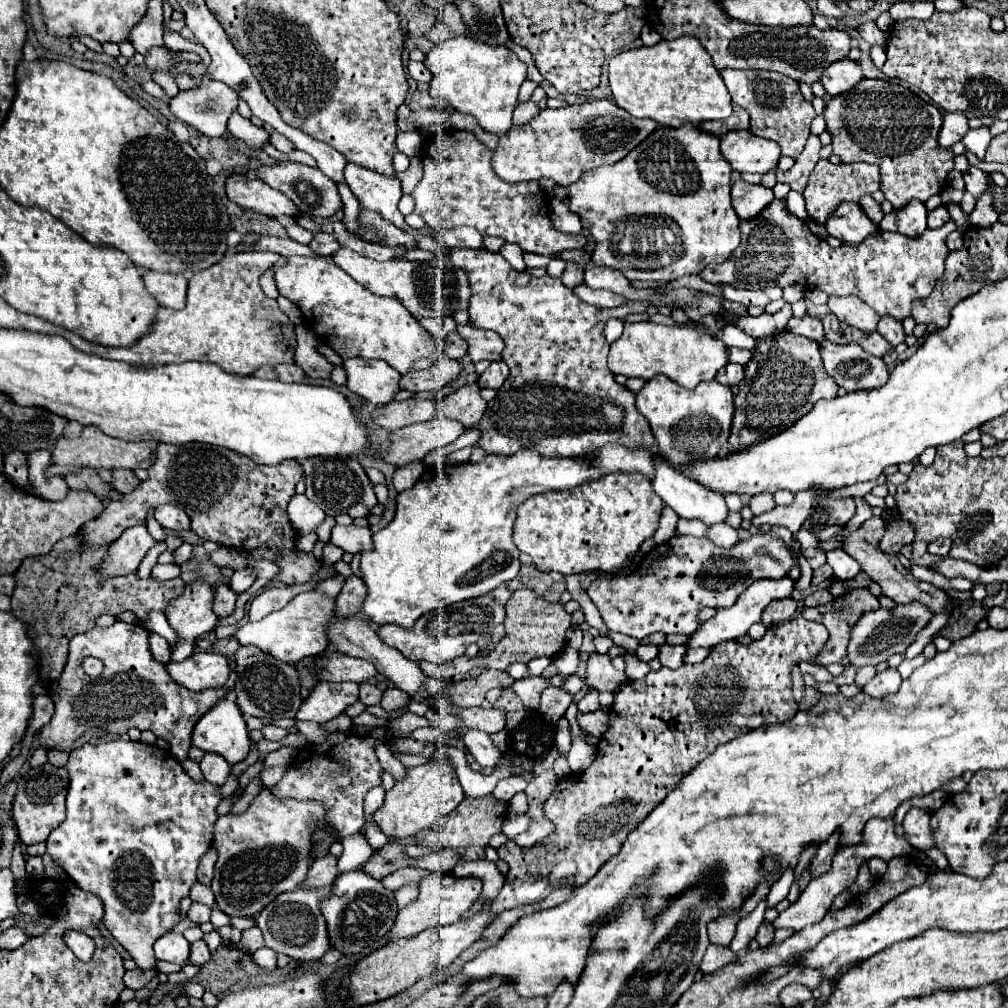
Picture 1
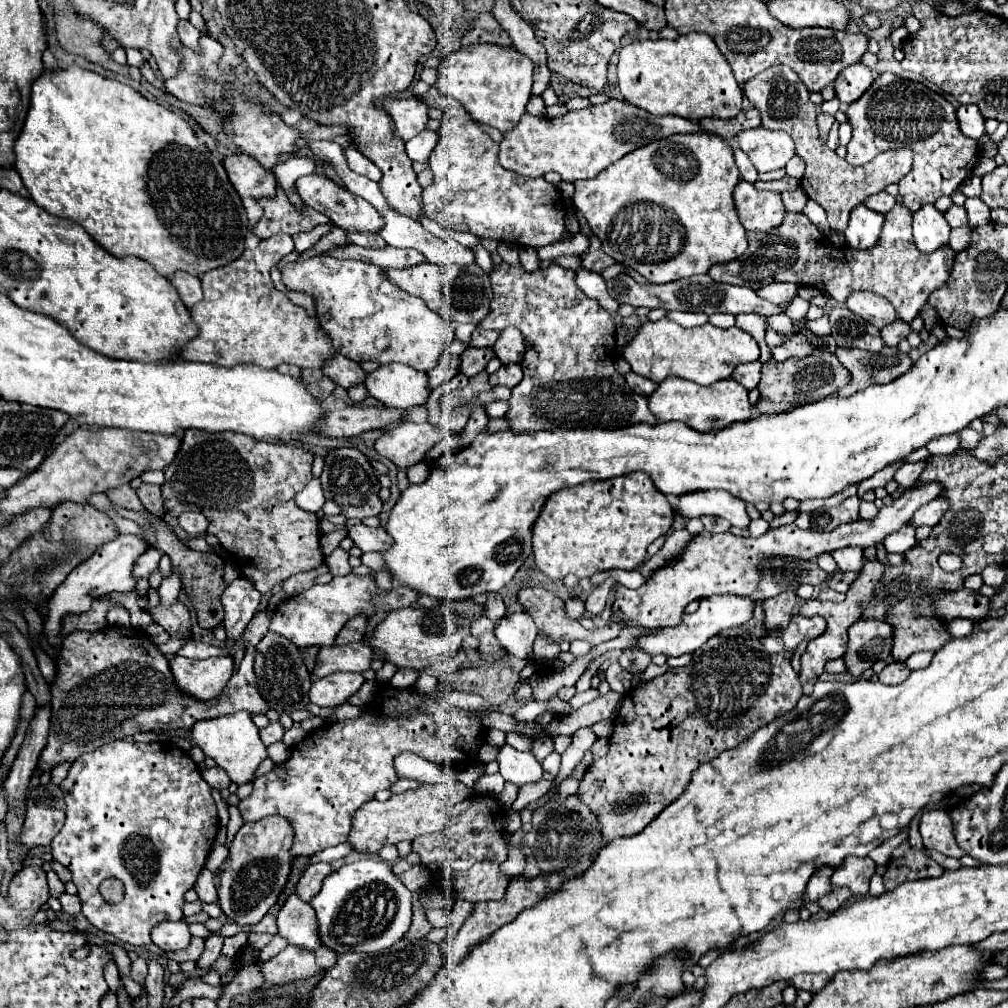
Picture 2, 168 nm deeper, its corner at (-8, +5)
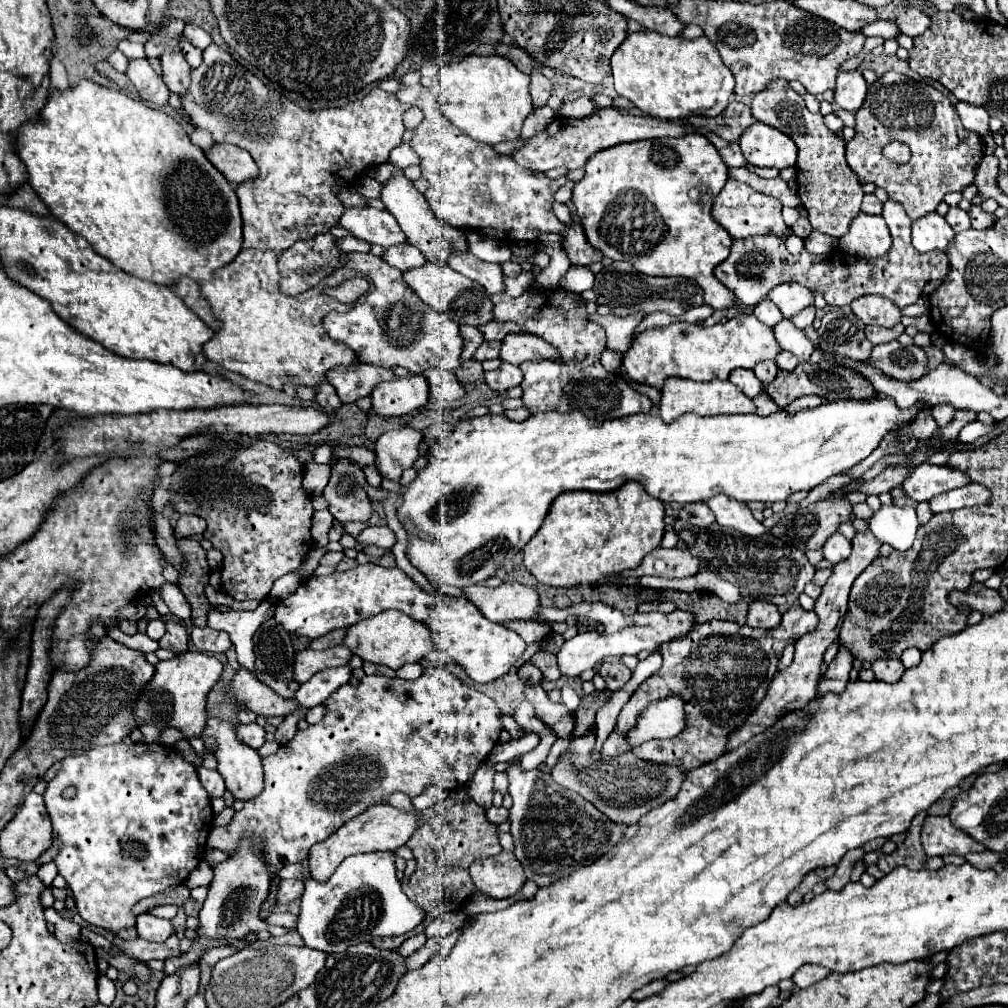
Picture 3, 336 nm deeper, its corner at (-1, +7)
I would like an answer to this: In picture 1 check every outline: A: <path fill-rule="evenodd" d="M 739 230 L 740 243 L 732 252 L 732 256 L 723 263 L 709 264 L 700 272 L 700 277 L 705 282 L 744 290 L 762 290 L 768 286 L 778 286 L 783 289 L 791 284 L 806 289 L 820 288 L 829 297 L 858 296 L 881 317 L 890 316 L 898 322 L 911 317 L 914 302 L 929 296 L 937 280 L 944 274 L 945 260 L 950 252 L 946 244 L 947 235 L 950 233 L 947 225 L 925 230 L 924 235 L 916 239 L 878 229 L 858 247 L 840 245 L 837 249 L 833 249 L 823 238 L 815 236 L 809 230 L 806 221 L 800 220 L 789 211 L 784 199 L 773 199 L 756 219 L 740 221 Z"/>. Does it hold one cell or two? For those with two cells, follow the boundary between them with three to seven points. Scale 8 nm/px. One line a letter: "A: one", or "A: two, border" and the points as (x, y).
A: one

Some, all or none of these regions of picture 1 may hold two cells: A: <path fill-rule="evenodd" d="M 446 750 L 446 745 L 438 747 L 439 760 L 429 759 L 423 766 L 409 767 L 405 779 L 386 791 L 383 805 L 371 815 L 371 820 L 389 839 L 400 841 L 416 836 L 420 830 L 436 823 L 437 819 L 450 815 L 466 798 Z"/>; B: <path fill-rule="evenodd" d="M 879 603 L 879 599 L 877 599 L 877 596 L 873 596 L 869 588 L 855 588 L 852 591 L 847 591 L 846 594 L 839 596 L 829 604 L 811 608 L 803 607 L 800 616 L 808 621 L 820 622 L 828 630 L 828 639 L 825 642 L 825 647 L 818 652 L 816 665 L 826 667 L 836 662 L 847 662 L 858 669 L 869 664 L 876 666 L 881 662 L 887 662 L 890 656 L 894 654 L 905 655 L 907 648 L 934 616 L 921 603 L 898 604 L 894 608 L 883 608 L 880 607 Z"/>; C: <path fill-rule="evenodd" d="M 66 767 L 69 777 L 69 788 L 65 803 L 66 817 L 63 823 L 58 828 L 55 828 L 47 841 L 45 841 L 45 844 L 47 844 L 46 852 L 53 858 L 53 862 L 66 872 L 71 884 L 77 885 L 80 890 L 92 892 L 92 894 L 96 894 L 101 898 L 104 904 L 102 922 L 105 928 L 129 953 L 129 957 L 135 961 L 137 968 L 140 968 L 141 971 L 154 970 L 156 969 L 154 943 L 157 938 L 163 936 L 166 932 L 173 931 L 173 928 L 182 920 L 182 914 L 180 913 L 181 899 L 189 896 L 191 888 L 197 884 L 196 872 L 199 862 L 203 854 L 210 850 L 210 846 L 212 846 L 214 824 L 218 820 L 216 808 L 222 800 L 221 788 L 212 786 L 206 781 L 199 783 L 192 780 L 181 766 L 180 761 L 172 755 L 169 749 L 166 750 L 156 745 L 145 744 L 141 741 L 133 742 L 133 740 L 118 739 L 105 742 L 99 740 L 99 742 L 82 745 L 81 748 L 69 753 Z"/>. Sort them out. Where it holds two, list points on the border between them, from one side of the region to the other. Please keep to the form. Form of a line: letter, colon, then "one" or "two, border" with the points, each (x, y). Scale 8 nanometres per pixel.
A: one
B: two, border (879, 608), (867, 611), (849, 629), (845, 661)
C: one

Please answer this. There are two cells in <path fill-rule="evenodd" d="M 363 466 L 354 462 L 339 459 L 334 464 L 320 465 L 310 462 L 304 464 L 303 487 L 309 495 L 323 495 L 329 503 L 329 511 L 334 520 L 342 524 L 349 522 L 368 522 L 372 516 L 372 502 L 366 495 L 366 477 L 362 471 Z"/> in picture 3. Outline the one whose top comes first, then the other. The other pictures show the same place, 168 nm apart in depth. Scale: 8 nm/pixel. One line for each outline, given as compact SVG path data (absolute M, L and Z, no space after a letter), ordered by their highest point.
M339 459L331 464L331 477L323 489L334 520L342 524L368 522L372 516L372 502L366 495L363 466Z
M310 462L304 464L303 487L309 495L323 495L323 489L331 477L331 464L320 465Z

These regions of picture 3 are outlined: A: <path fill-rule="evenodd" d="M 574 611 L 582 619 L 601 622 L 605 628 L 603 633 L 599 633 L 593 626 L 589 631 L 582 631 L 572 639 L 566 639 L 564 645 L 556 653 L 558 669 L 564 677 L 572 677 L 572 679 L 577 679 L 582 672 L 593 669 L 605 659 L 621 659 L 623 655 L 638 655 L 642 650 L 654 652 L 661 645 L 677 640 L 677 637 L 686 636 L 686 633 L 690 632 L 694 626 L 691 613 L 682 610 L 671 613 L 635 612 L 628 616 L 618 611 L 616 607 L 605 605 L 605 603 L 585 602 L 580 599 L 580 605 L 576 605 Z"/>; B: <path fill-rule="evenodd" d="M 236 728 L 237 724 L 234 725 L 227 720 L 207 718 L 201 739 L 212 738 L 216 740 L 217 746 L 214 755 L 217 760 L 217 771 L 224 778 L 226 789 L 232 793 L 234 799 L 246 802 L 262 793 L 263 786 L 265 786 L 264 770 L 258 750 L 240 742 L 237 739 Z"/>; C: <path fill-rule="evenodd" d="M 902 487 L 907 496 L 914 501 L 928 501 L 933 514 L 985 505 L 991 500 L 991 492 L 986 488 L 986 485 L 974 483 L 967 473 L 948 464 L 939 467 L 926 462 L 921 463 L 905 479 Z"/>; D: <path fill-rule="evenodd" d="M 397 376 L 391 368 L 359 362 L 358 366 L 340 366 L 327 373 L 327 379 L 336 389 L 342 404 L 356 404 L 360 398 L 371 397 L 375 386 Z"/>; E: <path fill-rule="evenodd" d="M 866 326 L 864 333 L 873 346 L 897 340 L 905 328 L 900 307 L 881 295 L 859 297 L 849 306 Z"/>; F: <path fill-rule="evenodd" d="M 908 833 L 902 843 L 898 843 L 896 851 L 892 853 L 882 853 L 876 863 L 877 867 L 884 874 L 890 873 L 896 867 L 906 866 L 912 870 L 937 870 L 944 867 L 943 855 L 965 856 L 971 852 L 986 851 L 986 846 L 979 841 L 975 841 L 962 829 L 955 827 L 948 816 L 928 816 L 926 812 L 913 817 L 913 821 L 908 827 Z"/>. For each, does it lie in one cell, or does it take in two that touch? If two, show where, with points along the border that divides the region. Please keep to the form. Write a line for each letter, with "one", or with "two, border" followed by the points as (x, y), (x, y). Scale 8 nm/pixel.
A: one
B: one
C: two, border (972, 482), (932, 496), (929, 501)
D: one
E: two, border (901, 322), (889, 327), (871, 324), (867, 326)
F: two, border (927, 815), (920, 829), (922, 849), (927, 855), (941, 856)

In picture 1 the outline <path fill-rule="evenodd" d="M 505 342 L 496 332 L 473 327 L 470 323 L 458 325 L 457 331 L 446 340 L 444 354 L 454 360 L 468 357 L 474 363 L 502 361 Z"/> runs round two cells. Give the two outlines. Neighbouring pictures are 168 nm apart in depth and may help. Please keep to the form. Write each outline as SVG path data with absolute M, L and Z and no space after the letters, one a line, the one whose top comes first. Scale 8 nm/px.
M470 323L458 325L457 331L468 341L466 357L474 363L480 360L488 362L502 361L505 342L496 332L473 327Z
M455 331L449 335L446 340L444 354L454 360L461 360L466 357L468 351L468 341L461 336L459 331Z

